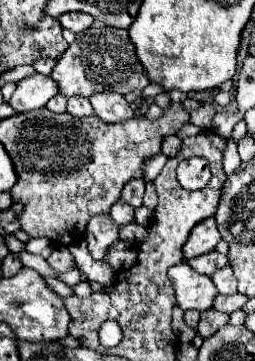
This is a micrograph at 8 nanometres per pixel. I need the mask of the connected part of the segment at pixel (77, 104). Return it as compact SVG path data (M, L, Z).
M73 96L71 100L67 100L67 112L69 112L73 118L93 116L93 108L91 108L89 100L83 98L83 96Z

